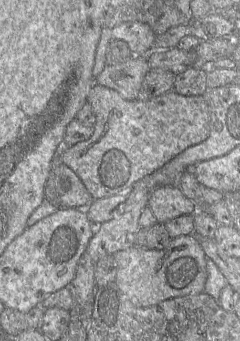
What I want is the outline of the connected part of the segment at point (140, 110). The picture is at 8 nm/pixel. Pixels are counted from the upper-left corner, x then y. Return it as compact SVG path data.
M95 83L87 96L95 115L90 138L63 148L62 163L72 169L95 199L116 195L158 170L190 146L206 140L210 115L204 96L184 96L173 90L147 100L126 100L117 91Z

